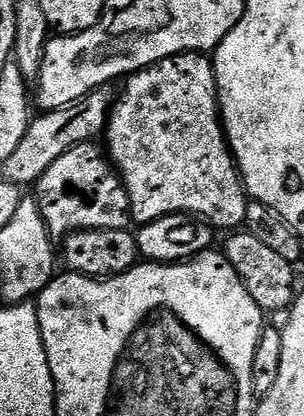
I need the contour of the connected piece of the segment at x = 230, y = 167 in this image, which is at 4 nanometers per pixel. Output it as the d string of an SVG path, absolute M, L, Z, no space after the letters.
M181 53L140 70L126 83L110 110L104 149L128 191L131 218L143 226L173 213L188 213L218 231L245 226L248 194L222 128L213 60L200 53Z

